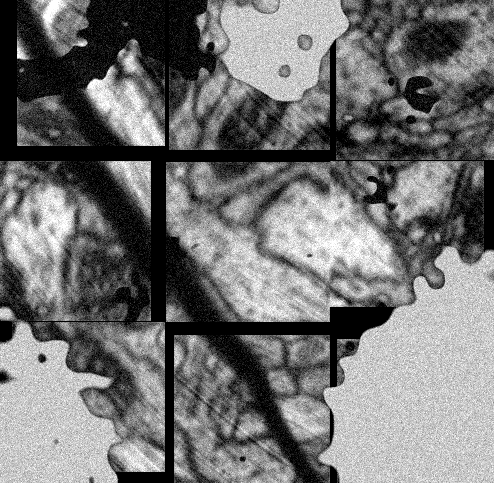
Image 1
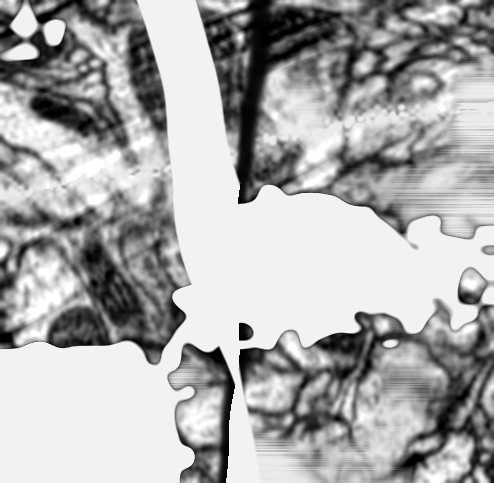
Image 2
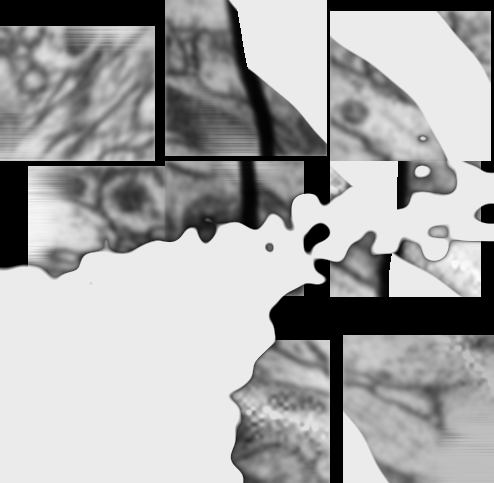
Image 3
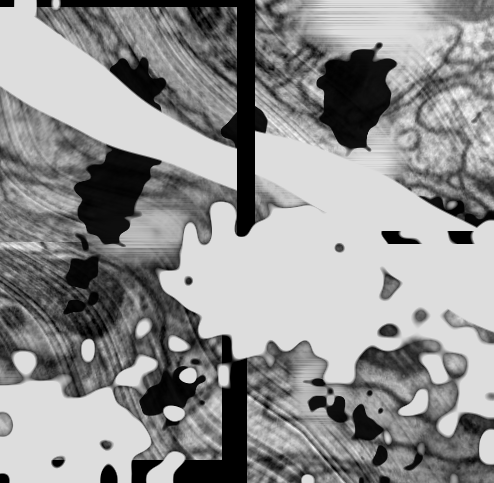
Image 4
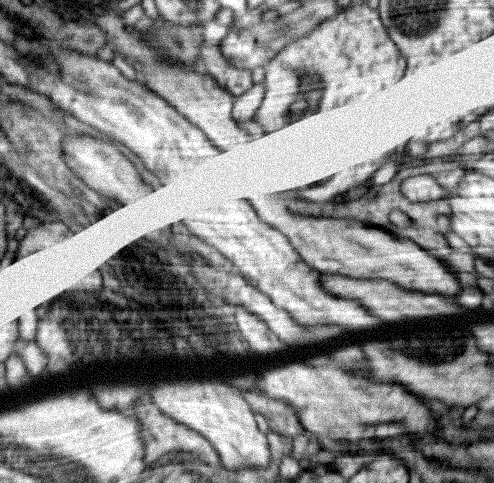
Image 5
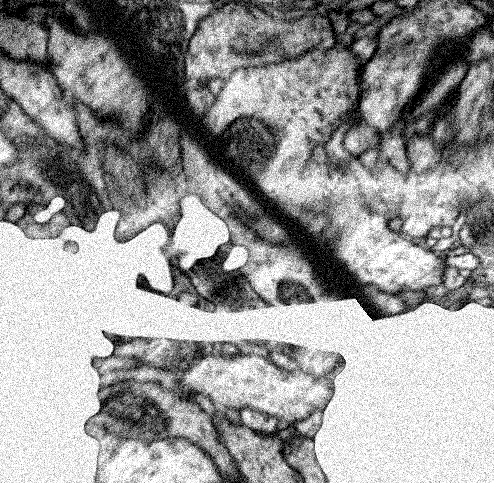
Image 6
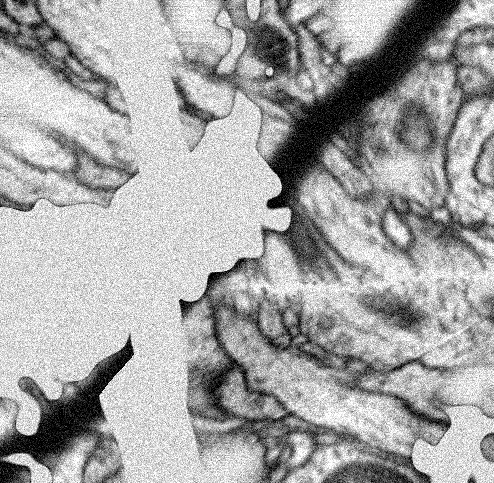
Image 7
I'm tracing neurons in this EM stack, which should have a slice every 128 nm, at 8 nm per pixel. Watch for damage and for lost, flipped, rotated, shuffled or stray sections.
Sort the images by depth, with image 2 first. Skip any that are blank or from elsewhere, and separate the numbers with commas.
2, 6, 1, 5, 4, 7, 3

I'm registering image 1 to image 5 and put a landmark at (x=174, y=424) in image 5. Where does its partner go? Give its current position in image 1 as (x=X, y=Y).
(x=189, y=476)

